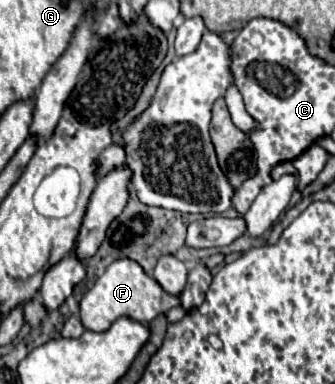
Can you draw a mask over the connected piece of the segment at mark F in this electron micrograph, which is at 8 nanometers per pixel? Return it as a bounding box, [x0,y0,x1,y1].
[79,258,179,332]

